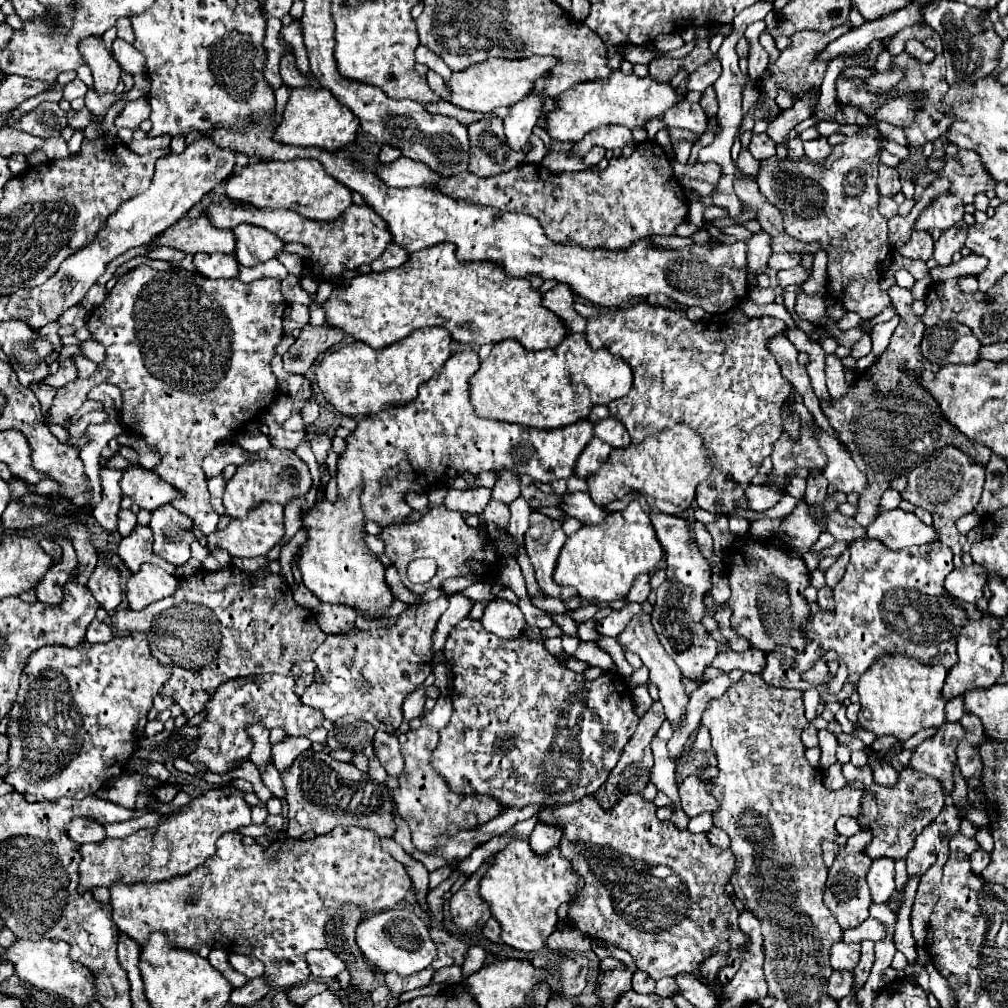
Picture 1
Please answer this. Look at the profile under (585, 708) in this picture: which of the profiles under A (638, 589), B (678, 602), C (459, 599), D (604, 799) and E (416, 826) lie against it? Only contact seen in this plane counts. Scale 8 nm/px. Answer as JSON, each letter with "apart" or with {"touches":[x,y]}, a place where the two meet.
{"A":"apart","B":"apart","C":{"touches":[450,630]},"D":{"touches":[618,758]},"E":{"touches":[441,775]}}

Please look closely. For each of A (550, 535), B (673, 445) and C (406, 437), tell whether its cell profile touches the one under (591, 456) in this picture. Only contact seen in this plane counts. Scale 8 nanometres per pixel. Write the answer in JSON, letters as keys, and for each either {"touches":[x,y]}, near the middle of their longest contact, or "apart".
{"A":"apart","B":{"touches":[599,465]},"C":{"touches":[580,454]}}

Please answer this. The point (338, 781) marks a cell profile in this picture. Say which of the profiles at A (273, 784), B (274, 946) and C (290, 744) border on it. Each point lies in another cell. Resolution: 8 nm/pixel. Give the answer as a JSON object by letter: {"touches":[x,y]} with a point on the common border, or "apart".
{"A":{"touches":[282,784]},"B":{"touches":[351,825]},"C":{"touches":[295,759]}}

